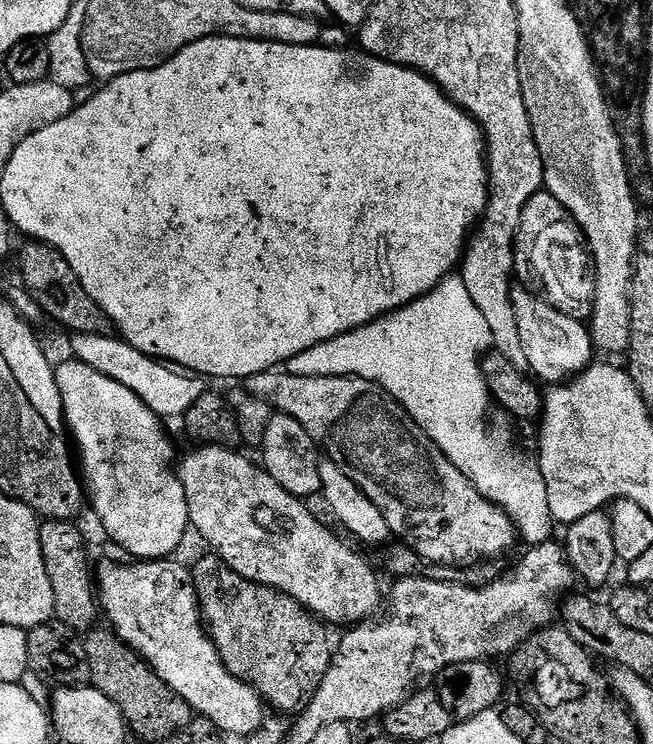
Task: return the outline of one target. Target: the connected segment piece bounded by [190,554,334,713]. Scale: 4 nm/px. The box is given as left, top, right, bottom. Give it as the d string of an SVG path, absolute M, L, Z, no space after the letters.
M207 555L196 565L193 563L190 571L208 637L214 642L226 670L230 670L230 674L234 674L234 678L243 684L249 684L269 709L295 713L305 701L314 698L318 686L322 686L322 678L326 678L326 670L332 665L334 644L328 641L329 629L311 612L307 612L293 596L242 578L242 574L226 566L226 562L219 556Z

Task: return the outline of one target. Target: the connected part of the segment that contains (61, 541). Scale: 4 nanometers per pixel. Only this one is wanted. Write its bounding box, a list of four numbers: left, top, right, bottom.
[41,520,98,634]

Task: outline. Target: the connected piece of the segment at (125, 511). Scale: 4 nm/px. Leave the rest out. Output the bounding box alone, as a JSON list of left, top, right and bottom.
[56,358,190,561]

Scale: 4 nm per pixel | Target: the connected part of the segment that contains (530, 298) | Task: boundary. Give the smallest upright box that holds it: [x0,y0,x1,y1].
[512,286,594,386]

